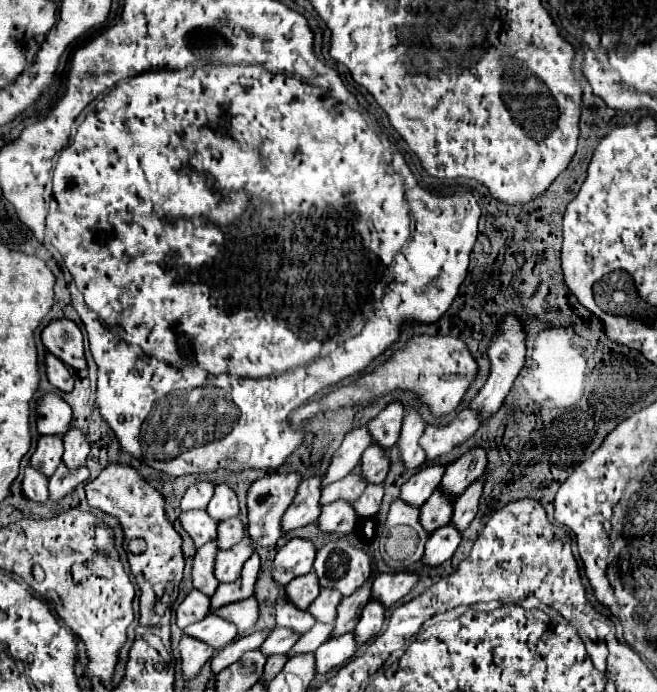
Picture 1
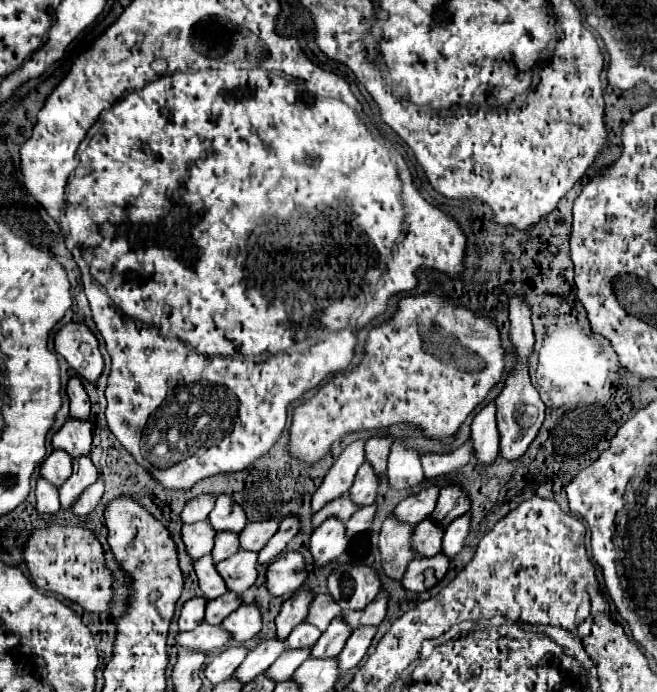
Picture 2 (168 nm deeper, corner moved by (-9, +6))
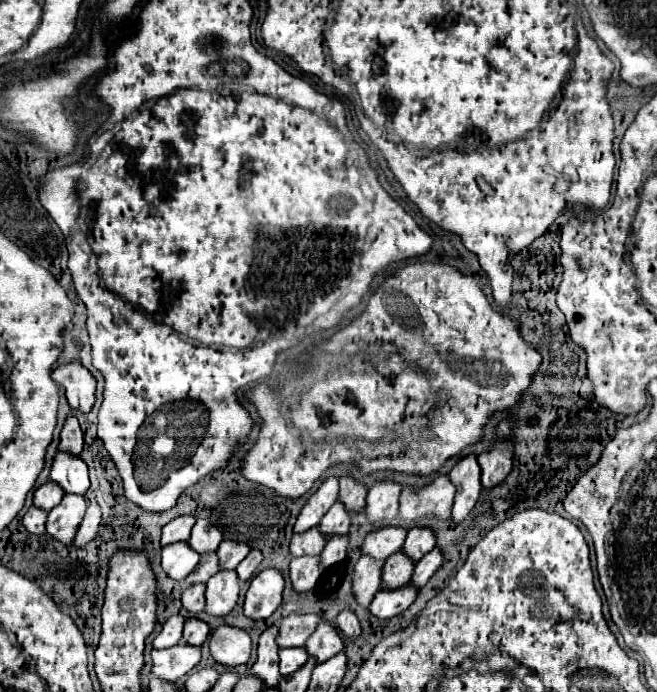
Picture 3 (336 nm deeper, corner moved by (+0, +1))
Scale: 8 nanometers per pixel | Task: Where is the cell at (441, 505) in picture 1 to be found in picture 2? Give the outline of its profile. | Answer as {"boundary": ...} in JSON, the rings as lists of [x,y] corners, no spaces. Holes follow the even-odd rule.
{"boundary":[[[426,517],[414,529],[412,547],[416,549],[418,555],[432,557],[442,551],[442,537],[444,537],[444,527],[436,525],[436,521],[432,521],[432,517]]]}

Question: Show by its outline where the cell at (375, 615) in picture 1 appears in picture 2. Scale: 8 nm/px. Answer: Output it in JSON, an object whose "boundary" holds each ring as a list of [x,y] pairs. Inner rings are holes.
{"boundary":[[[360,625],[350,635],[344,651],[338,655],[340,657],[340,675],[344,675],[348,669],[356,667],[362,661],[362,657],[366,655],[366,651],[368,651],[374,635],[376,635],[376,629],[378,627],[374,627],[374,625]]]}

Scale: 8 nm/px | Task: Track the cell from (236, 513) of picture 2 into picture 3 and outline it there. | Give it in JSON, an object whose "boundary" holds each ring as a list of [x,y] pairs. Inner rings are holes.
{"boundary":[[[201,518],[195,522],[191,538],[187,544],[197,554],[207,554],[207,552],[215,552],[221,540],[223,540],[223,534],[219,530],[215,530],[215,526],[211,526],[205,518]]]}

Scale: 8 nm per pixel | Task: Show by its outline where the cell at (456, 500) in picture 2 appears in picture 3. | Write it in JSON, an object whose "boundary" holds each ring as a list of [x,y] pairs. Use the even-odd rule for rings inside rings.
{"boundary":[[[411,528],[407,532],[405,544],[401,548],[403,554],[407,554],[413,562],[419,562],[427,552],[435,548],[435,536],[427,528]]]}

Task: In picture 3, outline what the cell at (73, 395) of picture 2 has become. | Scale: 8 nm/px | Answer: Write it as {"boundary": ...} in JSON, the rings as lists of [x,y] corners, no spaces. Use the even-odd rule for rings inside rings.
{"boundary":[[[71,414],[61,430],[61,442],[59,442],[59,450],[67,452],[71,456],[79,456],[83,450],[83,432],[79,428],[77,418]]]}

